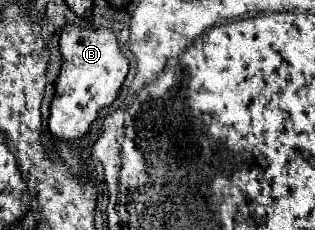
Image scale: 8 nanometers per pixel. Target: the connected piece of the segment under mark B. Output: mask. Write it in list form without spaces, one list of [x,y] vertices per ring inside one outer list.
[[[67,25],[61,33],[61,75],[55,85],[55,97],[51,101],[51,117],[49,117],[49,133],[51,139],[61,143],[77,141],[85,133],[91,131],[93,121],[97,121],[99,111],[111,105],[129,71],[129,59],[119,47],[119,41],[109,27],[77,27]]]

